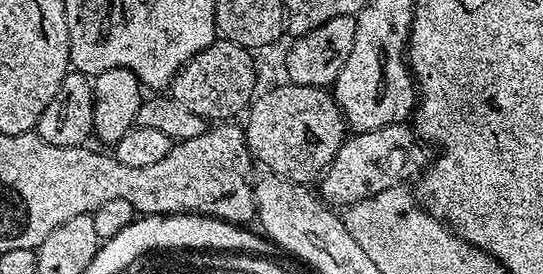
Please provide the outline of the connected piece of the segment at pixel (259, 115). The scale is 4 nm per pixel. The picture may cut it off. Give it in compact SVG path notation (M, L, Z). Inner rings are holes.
M288 82L258 93L247 109L245 119L245 143L252 161L256 165L264 164L270 175L294 184L307 186L310 180L318 181L345 139L343 115L327 88Z

